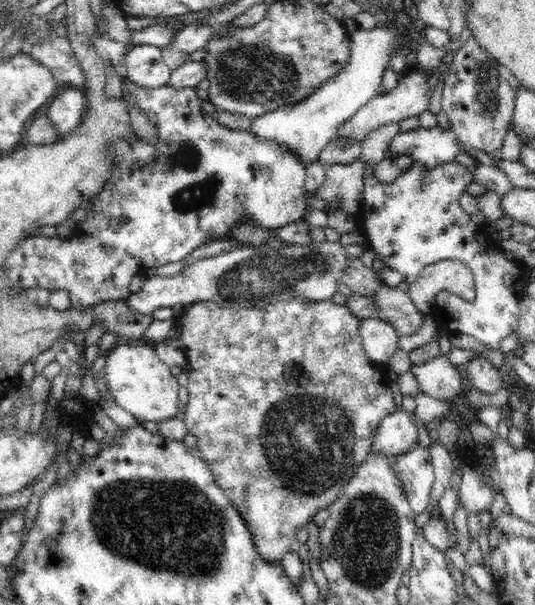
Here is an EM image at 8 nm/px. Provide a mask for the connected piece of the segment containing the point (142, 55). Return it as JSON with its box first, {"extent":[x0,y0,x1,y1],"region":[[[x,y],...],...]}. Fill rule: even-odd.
{"extent":[125,44,172,89],"region":[[[138,44],[130,47],[125,55],[128,76],[126,79],[136,86],[156,89],[167,86],[172,69],[164,63],[160,47]]]}

